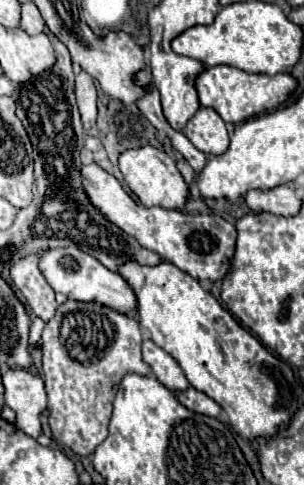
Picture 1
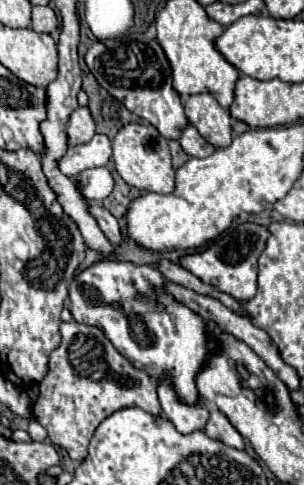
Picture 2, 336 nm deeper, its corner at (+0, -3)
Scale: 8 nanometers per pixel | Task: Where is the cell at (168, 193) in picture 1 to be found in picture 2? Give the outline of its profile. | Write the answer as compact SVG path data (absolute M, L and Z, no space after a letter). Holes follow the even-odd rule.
M129 123L121 127L113 139L113 159L115 169L123 177L123 181L137 187L139 191L171 193L175 187L175 171L171 167L171 153L167 147L167 139L161 137L153 125Z

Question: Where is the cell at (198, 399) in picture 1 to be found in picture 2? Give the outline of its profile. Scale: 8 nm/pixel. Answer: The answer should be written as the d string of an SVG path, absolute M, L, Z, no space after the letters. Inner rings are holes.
M217 409L211 411L209 421L207 421L207 425L205 425L205 433L207 433L211 439L217 439L217 441L221 441L221 443L225 443L225 445L229 445L229 447L235 447L235 449L243 449L243 447L245 447L243 437L241 437L241 435L237 433L237 429L229 423L229 419L227 419L221 411L217 411Z

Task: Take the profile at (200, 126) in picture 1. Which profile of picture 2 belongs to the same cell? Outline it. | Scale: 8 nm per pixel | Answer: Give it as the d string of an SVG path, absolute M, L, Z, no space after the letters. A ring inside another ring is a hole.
M209 93L191 95L185 99L185 115L199 135L213 147L229 147L231 115Z

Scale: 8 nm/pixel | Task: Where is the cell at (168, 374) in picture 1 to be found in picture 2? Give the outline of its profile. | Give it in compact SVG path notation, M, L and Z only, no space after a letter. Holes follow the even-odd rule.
M165 375L157 383L157 393L159 393L159 401L161 401L165 417L177 427L177 431L191 433L191 431L197 431L197 429L205 427L205 421L209 417L209 411L207 411L205 403L201 399L193 405L183 403L179 399L169 375Z

